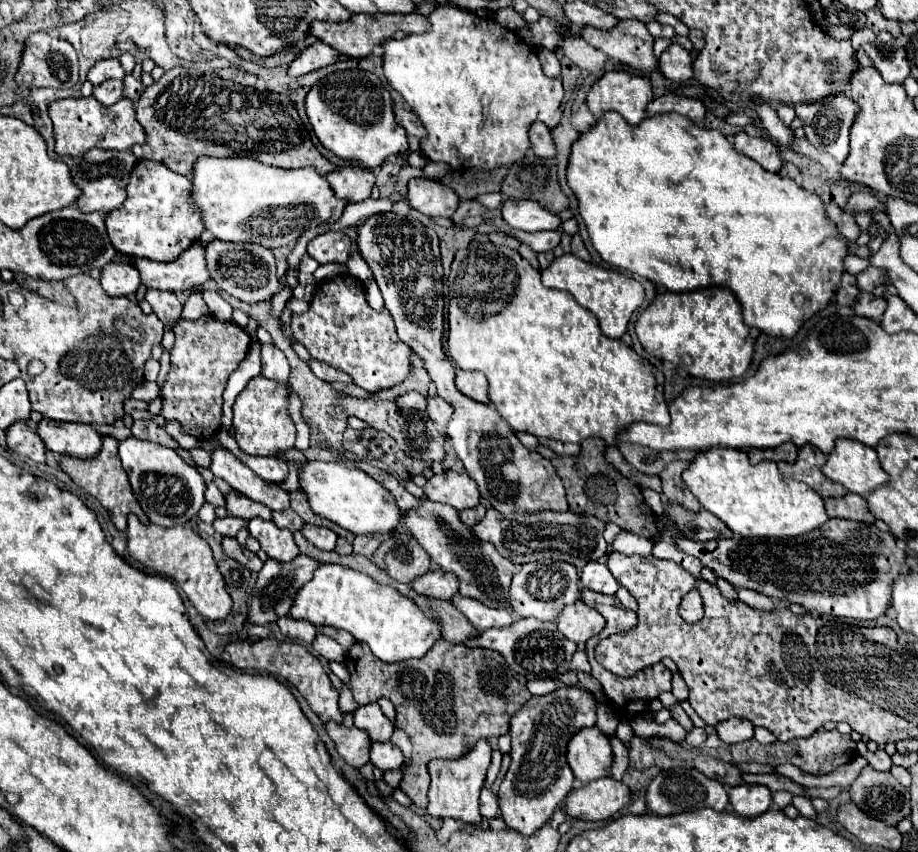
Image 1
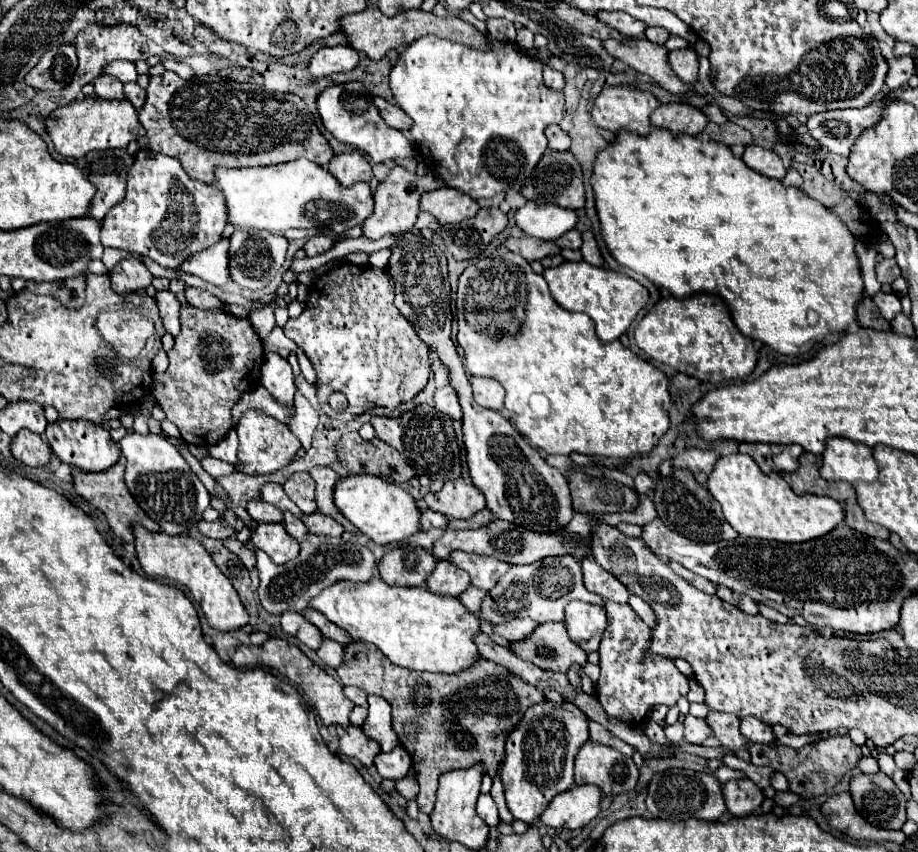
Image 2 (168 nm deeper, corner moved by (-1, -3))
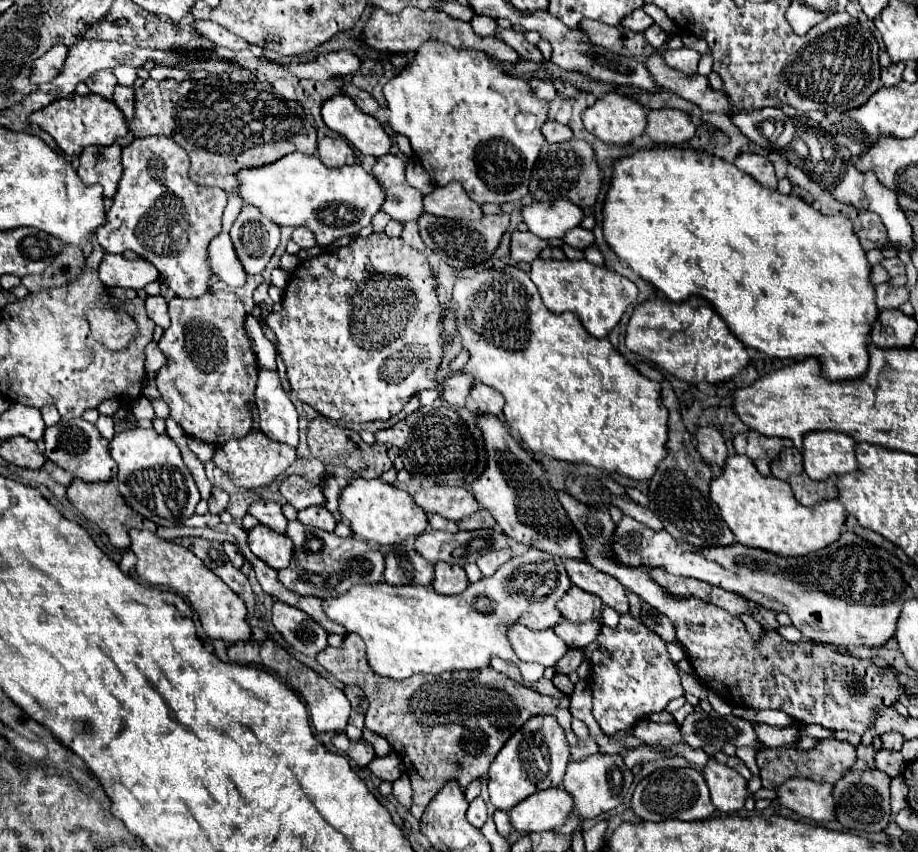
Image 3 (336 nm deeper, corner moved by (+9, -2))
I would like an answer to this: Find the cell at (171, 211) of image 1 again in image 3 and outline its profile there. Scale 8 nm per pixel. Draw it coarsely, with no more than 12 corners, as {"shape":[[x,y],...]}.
{"shape":[[165,136],[123,148],[109,254],[133,250],[179,298],[213,276],[227,192],[189,180]]}

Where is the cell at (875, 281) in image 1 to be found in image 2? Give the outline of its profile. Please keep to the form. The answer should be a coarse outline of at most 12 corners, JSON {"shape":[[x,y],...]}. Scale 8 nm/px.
{"shape":[[895,259],[877,263],[877,281],[893,283],[901,271]]}

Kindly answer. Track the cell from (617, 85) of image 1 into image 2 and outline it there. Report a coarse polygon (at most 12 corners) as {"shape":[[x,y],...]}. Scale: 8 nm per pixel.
{"shape":[[605,85],[593,101],[597,127],[651,131],[659,101],[627,85]]}

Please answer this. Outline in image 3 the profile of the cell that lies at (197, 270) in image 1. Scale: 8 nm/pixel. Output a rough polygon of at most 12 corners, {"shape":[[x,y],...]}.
{"shape":[[221,232],[209,244],[209,262],[229,286],[247,280],[233,242]]}

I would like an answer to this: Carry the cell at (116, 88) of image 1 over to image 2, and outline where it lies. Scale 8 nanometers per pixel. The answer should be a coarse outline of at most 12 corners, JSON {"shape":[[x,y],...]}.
{"shape":[[99,75],[95,95],[99,99],[123,99],[123,83]]}

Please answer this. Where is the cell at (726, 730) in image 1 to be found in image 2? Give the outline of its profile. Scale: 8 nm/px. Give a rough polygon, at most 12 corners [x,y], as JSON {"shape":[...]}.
{"shape":[[743,717],[739,731],[753,743],[773,743],[773,731],[757,717]]}

